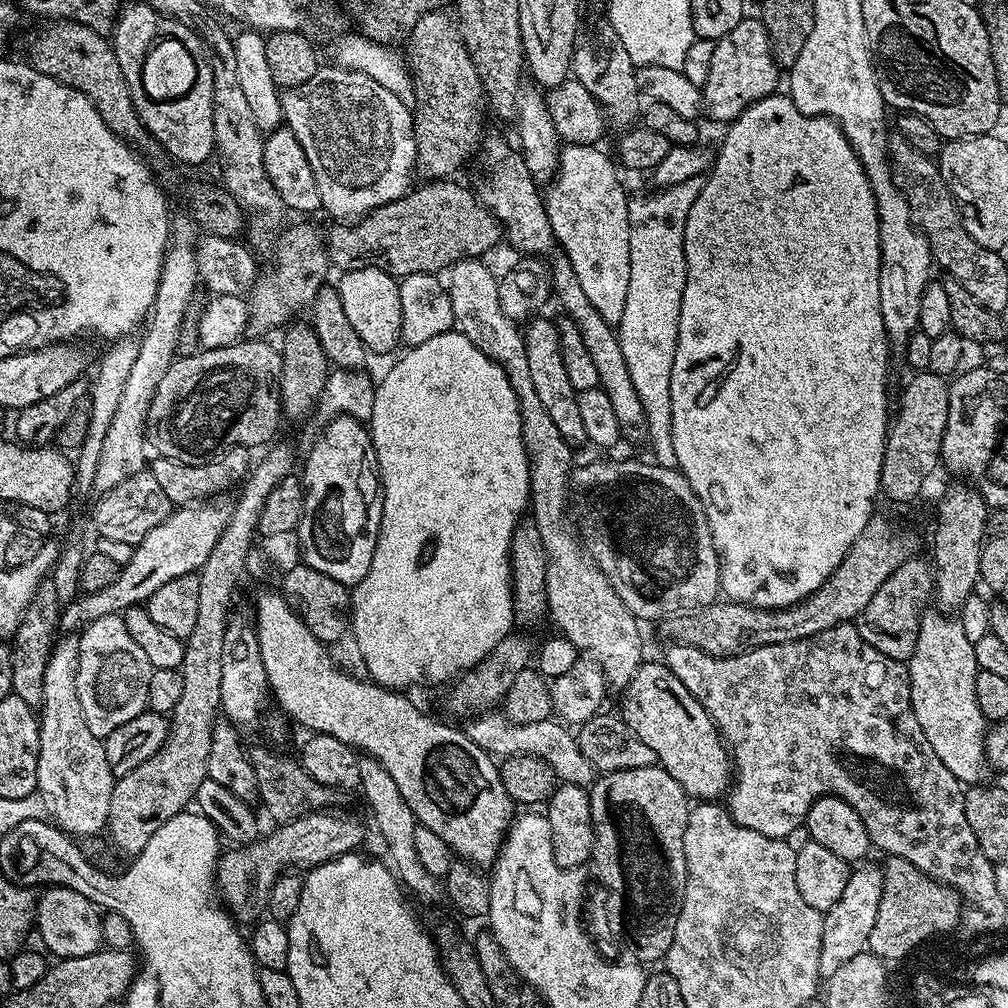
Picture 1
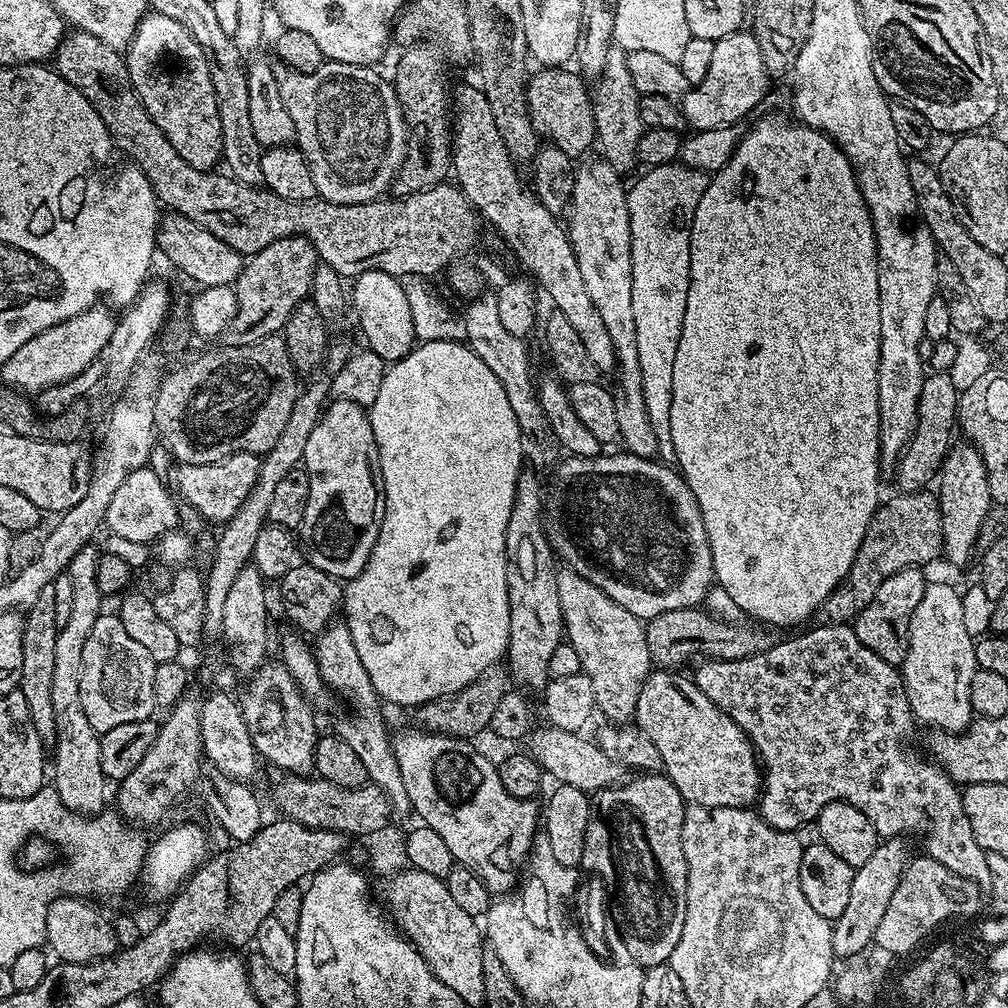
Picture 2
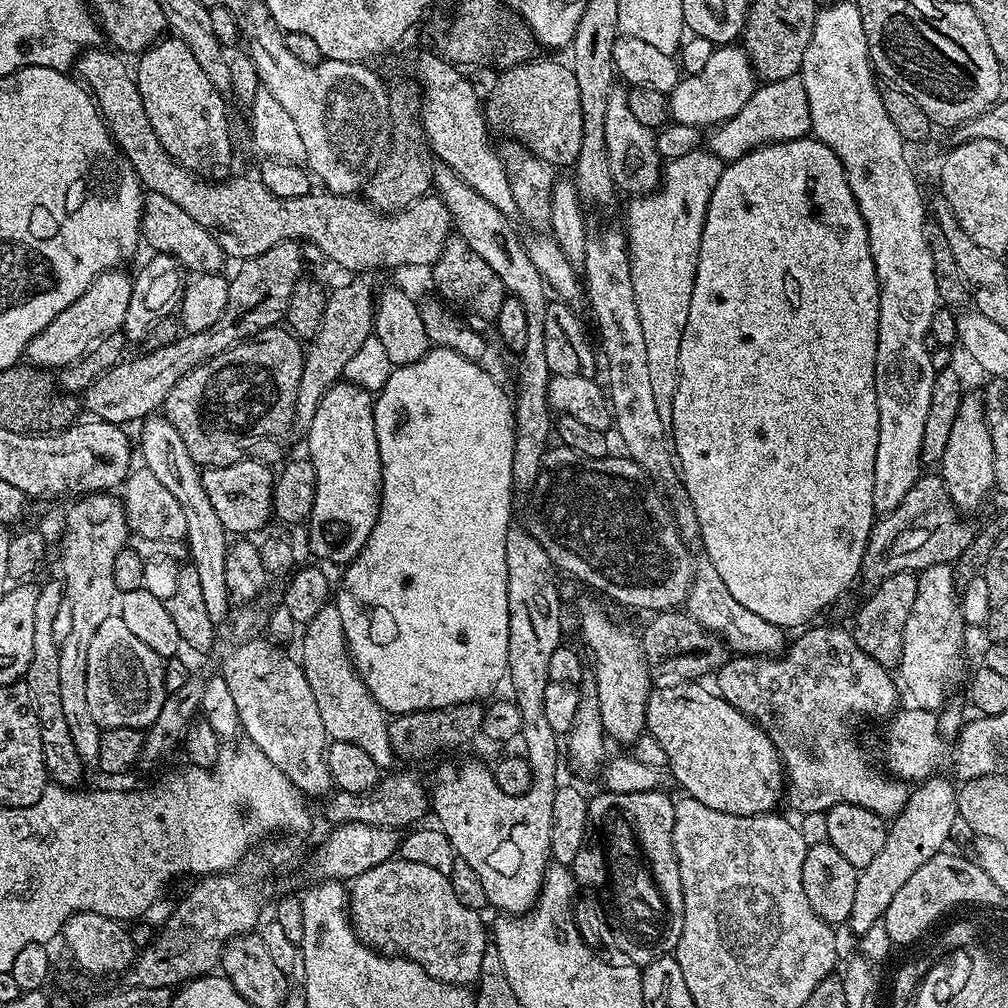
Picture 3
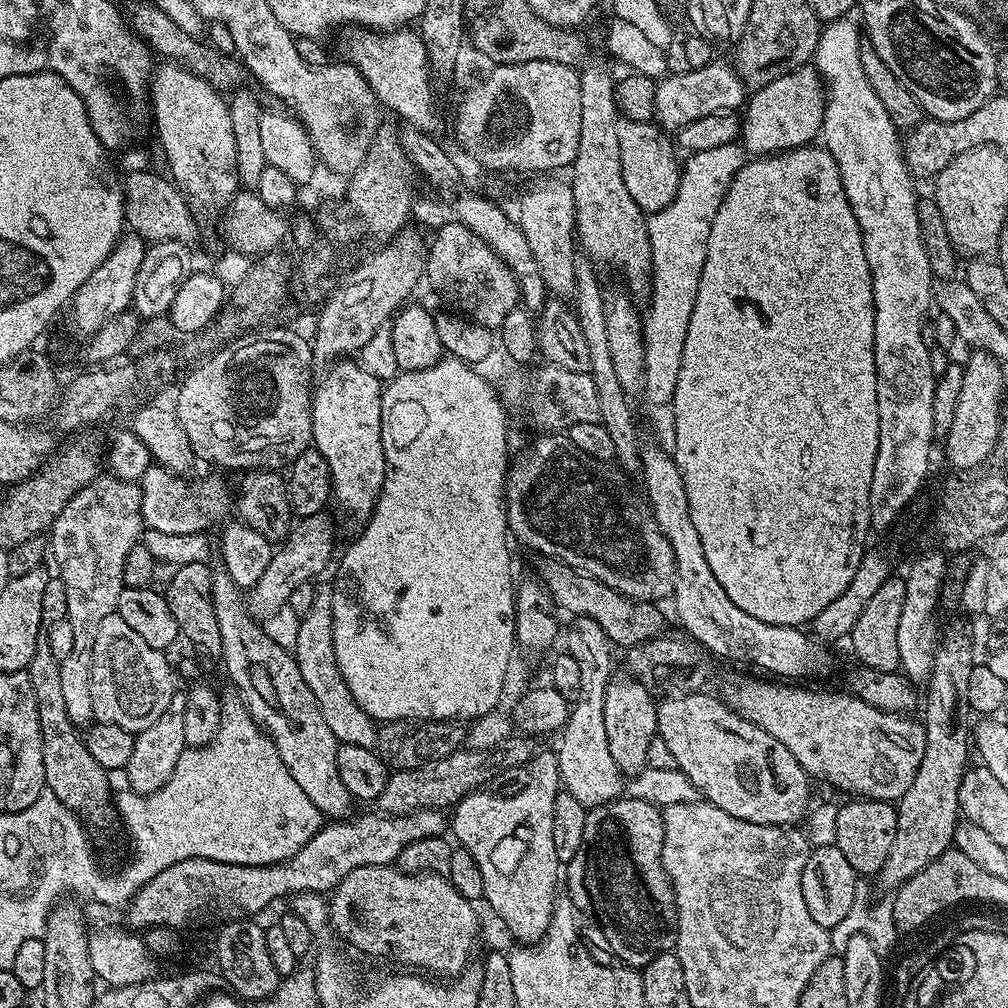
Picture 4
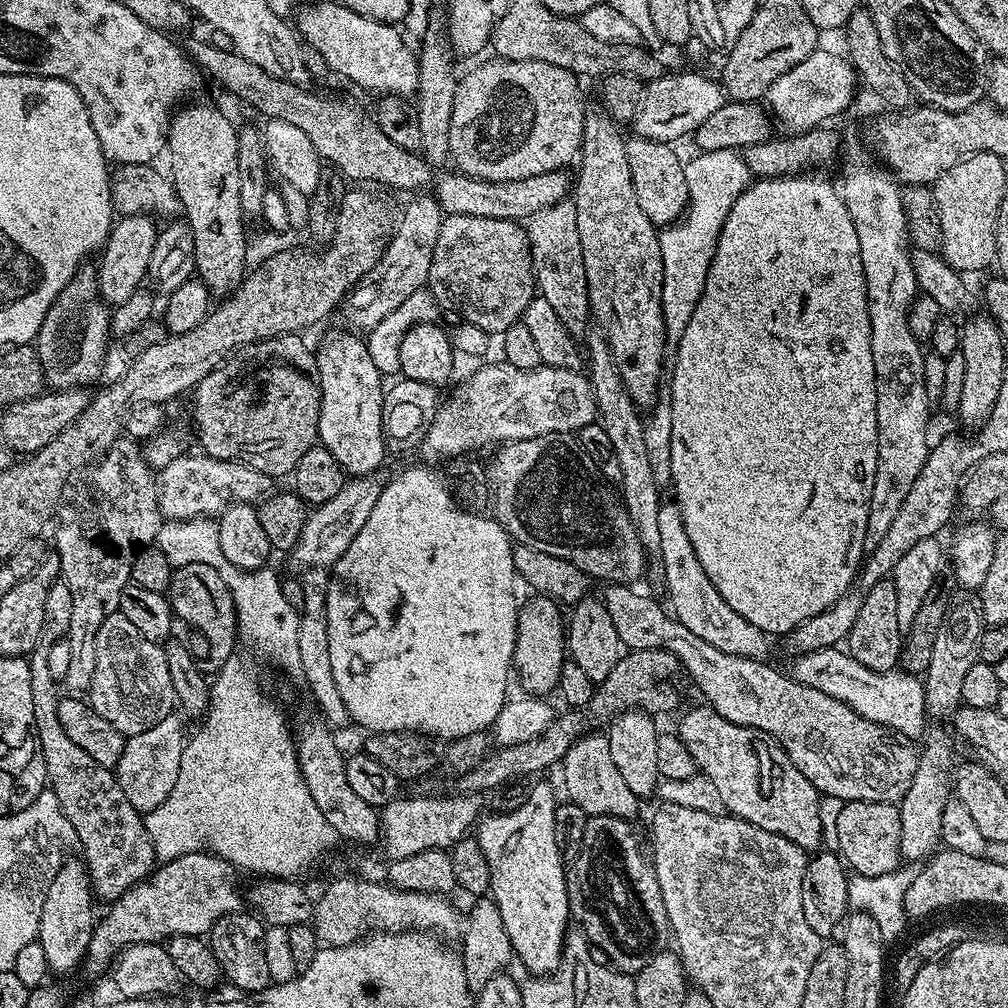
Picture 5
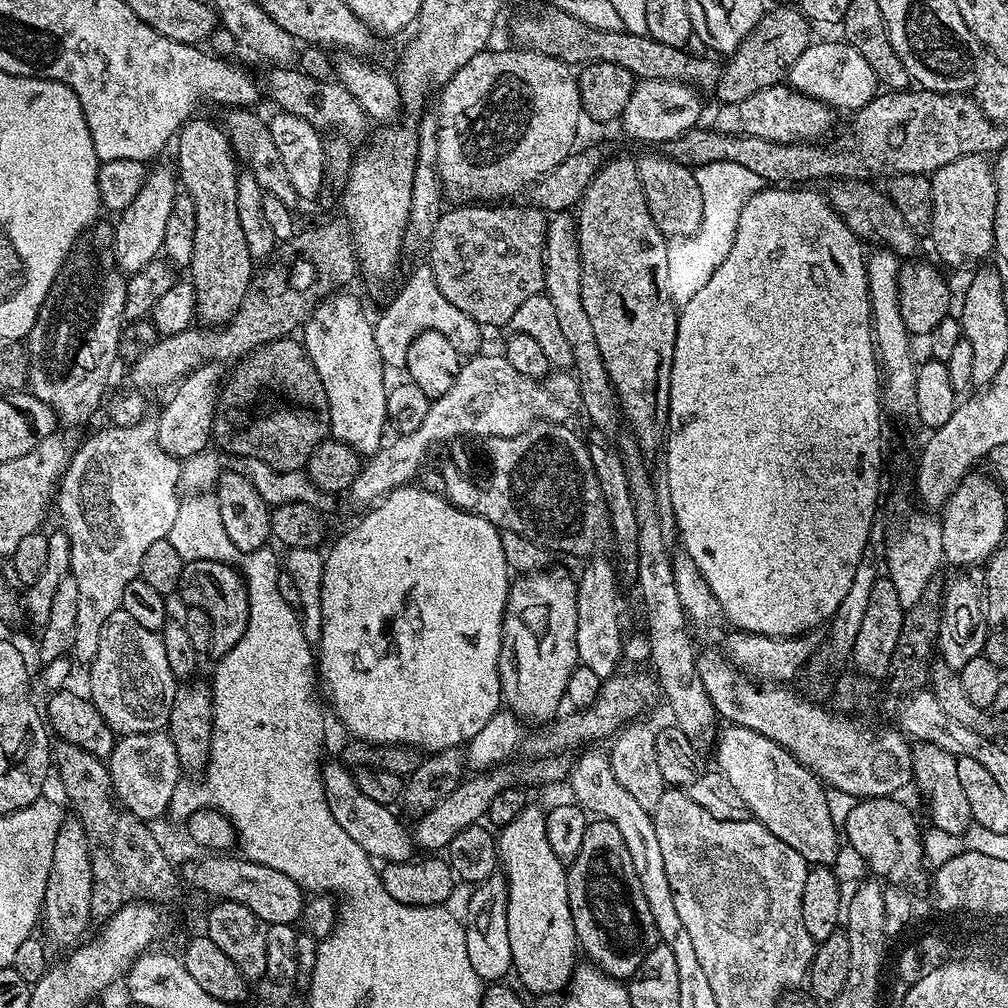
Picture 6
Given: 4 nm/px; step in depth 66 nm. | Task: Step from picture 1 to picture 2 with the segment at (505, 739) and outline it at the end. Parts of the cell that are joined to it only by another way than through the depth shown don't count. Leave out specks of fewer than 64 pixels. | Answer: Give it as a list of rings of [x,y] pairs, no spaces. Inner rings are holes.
[[[552,725],[543,727],[537,727],[531,733],[528,750],[542,770],[549,775],[551,773],[557,783],[575,786],[583,792],[595,794],[604,788],[614,788],[627,781],[627,767],[603,754],[595,741],[587,742],[581,733],[562,730]]]

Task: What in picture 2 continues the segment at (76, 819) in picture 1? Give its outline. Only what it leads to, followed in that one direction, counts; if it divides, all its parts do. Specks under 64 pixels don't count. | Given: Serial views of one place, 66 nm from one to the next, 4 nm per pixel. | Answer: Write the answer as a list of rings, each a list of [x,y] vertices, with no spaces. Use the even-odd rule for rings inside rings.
[[[87,546],[77,553],[68,564],[67,576],[73,582],[74,606],[70,622],[60,628],[58,643],[54,653],[54,714],[56,715],[56,781],[54,787],[62,798],[62,802],[71,812],[95,814],[105,807],[104,791],[110,787],[102,770],[102,754],[100,753],[101,733],[90,726],[90,718],[86,718],[86,710],[82,710],[82,650],[86,646],[86,638],[90,638],[90,630],[94,630],[94,622],[102,615],[102,597],[96,581],[96,571],[100,562],[95,547]]]

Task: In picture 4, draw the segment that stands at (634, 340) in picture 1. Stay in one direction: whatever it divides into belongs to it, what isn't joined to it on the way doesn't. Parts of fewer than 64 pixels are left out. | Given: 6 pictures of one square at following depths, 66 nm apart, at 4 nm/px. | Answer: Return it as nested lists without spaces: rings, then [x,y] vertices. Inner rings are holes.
[[[739,143],[723,144],[722,146],[714,146],[714,150],[702,150],[701,152],[693,152],[684,160],[680,170],[680,181],[678,182],[677,194],[674,200],[670,202],[662,210],[651,213],[647,217],[648,237],[650,238],[650,254],[652,255],[652,282],[650,285],[650,297],[652,301],[648,304],[648,313],[645,311],[642,316],[642,331],[644,333],[644,383],[642,385],[642,397],[644,396],[644,404],[648,407],[648,420],[652,423],[652,432],[655,443],[659,444],[661,452],[665,454],[675,453],[676,435],[674,434],[674,390],[678,386],[678,370],[682,366],[682,350],[686,346],[686,330],[690,322],[690,314],[694,314],[694,302],[698,298],[698,286],[702,282],[702,266],[706,262],[706,246],[710,238],[710,226],[714,222],[714,214],[718,214],[718,206],[724,200],[726,190],[732,184],[732,180],[738,174],[738,170],[746,162],[746,153]]]

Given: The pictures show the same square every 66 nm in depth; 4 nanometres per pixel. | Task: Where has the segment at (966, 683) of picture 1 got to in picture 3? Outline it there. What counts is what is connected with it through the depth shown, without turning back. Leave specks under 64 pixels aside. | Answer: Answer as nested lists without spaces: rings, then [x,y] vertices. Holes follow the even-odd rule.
[[[935,564],[924,568],[916,576],[916,581],[918,594],[914,597],[914,607],[910,609],[910,618],[906,618],[906,634],[902,634],[902,662],[898,669],[898,680],[903,687],[904,684],[908,687],[908,692],[912,695],[911,703],[915,707],[936,712],[949,703],[948,695],[959,684],[961,687],[965,679],[964,631],[966,631],[966,625],[963,614],[960,612],[958,589],[952,580],[952,564]]]

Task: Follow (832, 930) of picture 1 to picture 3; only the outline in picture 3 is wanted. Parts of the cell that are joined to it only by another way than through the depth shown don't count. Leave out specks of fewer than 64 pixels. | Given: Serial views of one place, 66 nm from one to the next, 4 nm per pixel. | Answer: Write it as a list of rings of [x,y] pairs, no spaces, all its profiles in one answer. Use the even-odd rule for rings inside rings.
[[[933,774],[927,780],[919,781],[915,788],[909,793],[906,806],[894,819],[887,825],[885,845],[882,850],[875,854],[870,864],[858,872],[858,890],[854,890],[854,906],[850,909],[850,918],[847,927],[853,928],[857,934],[863,934],[871,930],[872,927],[879,925],[886,914],[886,906],[890,906],[894,894],[902,890],[903,884],[918,870],[918,866],[926,866],[930,858],[934,858],[938,853],[945,851],[948,839],[952,836],[952,827],[958,824],[958,813],[956,810],[957,785],[951,779]]]

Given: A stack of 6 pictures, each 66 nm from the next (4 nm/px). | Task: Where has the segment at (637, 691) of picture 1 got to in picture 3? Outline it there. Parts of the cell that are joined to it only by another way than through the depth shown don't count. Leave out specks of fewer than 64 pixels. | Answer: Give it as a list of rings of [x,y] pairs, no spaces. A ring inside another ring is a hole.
[[[672,682],[669,683],[667,686],[656,686],[653,687],[652,692],[648,696],[648,705],[646,706],[646,722],[648,723],[648,727],[646,729],[646,732],[656,738],[658,740],[658,745],[662,746],[662,749],[665,750],[666,752],[666,758],[668,759],[668,764],[667,764],[667,771],[670,773],[672,771],[672,776],[674,779],[677,780],[678,783],[681,784],[682,787],[685,789],[683,790],[687,795],[692,796],[694,799],[696,799],[698,802],[702,802],[702,806],[710,806],[710,810],[722,810],[726,814],[738,814],[739,816],[762,816],[768,813],[771,813],[773,811],[772,808],[775,806],[776,803],[779,802],[781,803],[782,797],[785,795],[786,792],[786,773],[784,771],[784,762],[783,760],[780,759],[780,751],[776,749],[774,746],[774,742],[772,739],[768,736],[767,731],[765,729],[761,728],[759,724],[756,723],[755,720],[750,720],[748,719],[747,716],[744,716],[739,712],[737,708],[734,706],[730,706],[730,702],[726,702],[721,698],[711,687],[708,688],[703,688],[705,685],[700,682]]]

